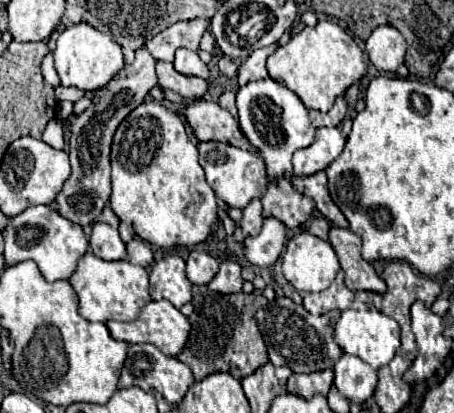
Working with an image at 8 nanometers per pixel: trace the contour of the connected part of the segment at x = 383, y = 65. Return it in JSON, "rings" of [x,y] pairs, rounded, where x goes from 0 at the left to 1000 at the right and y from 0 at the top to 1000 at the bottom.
{"rings":[[[833,63],[802,116],[815,136],[815,150],[837,174],[872,174],[872,165],[890,150],[894,97],[863,63]]]}

